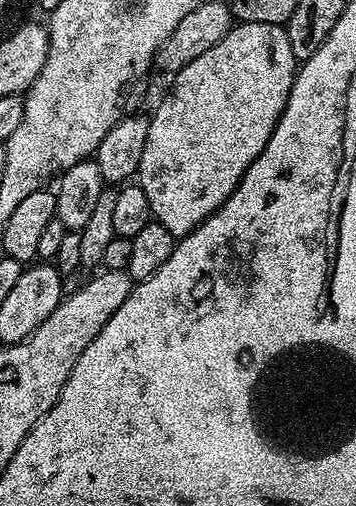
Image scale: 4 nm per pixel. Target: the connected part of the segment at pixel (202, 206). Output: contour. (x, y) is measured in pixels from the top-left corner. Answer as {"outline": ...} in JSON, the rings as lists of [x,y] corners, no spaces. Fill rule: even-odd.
{"outline":[[[237,22],[234,23],[233,29],[227,35],[219,38],[219,42],[215,42],[215,46],[211,46],[211,50],[199,54],[199,58],[195,58],[195,62],[187,62],[187,66],[183,66],[183,70],[172,77],[173,89],[162,98],[161,105],[154,112],[151,112],[149,116],[147,146],[143,146],[143,158],[139,162],[136,179],[141,185],[143,194],[147,194],[147,202],[153,211],[152,219],[158,224],[167,226],[167,230],[171,230],[174,238],[188,236],[215,209],[220,208],[223,201],[239,186],[239,182],[243,178],[243,174],[251,166],[251,162],[255,162],[255,158],[259,158],[259,154],[263,154],[263,150],[275,130],[277,120],[287,106],[287,98],[293,85],[293,79],[297,76],[298,67],[299,62],[291,50],[291,42],[287,38],[287,34],[282,25],[260,24],[259,22],[243,24]]]}

